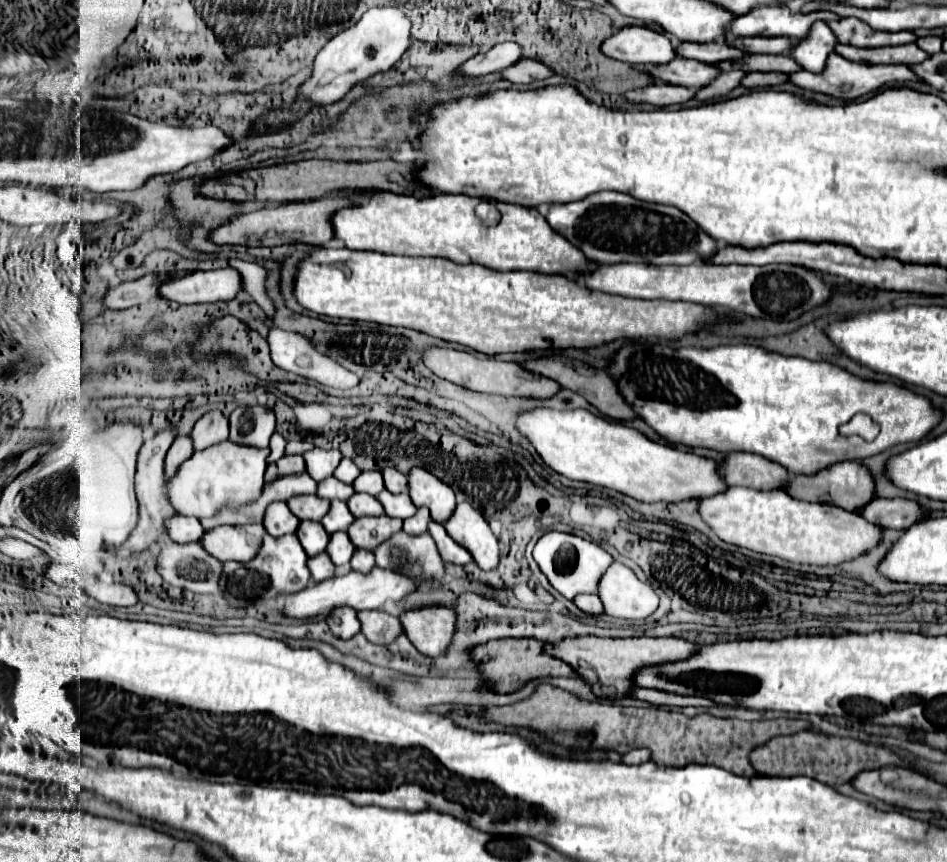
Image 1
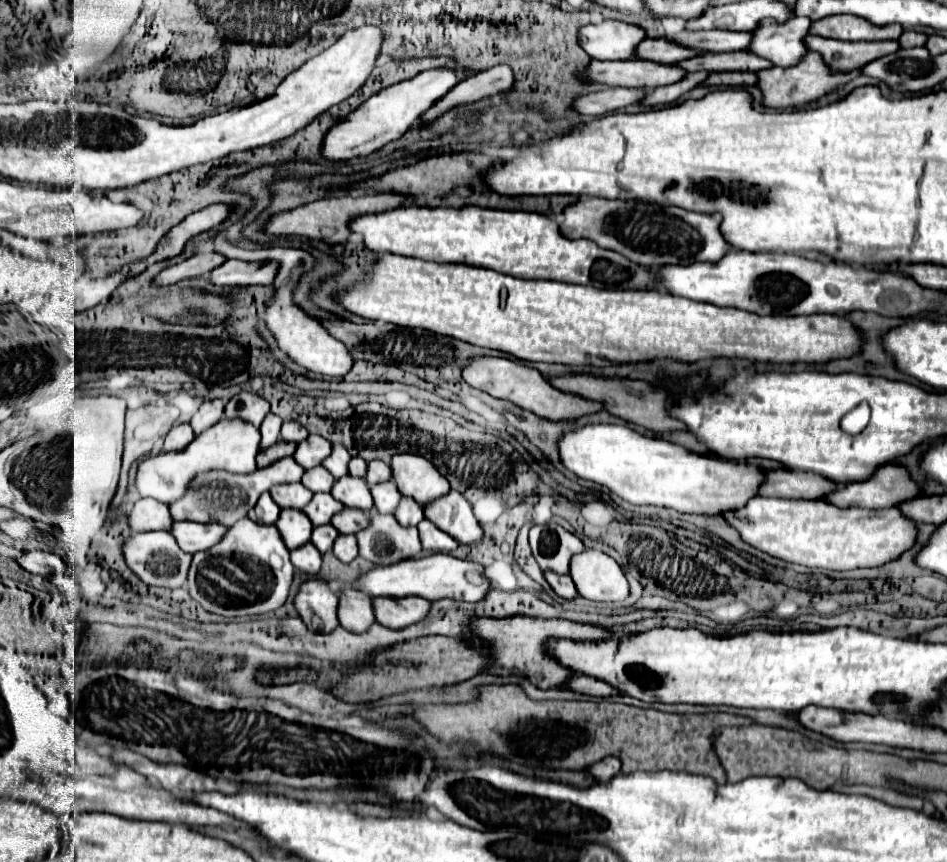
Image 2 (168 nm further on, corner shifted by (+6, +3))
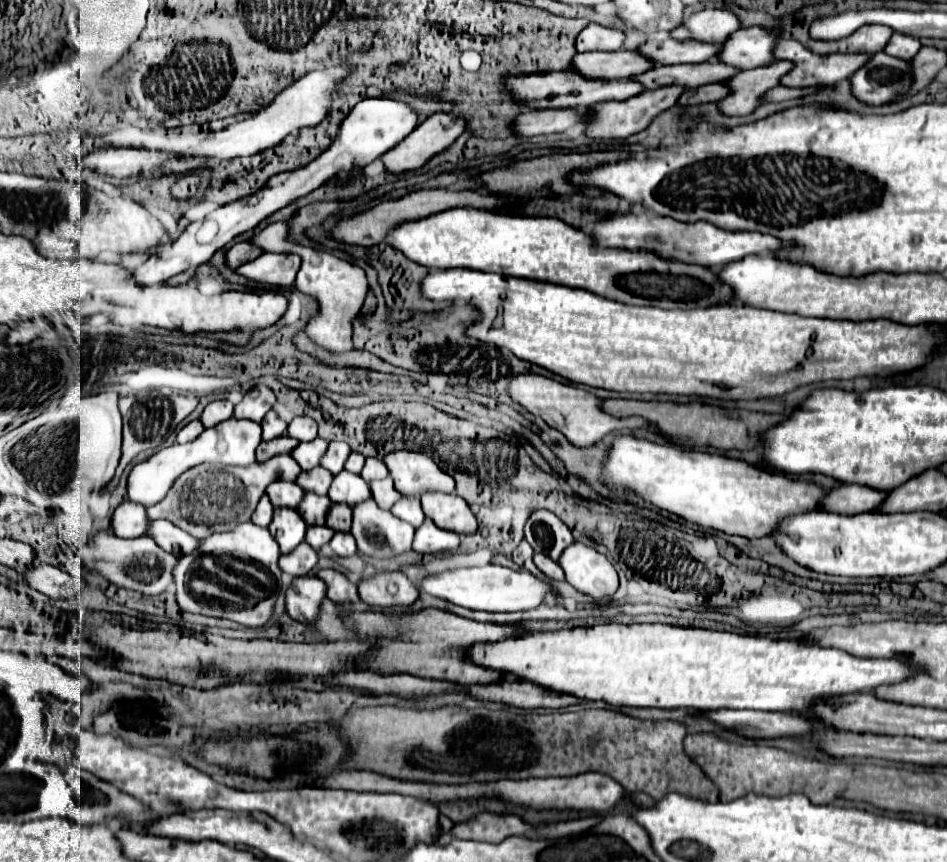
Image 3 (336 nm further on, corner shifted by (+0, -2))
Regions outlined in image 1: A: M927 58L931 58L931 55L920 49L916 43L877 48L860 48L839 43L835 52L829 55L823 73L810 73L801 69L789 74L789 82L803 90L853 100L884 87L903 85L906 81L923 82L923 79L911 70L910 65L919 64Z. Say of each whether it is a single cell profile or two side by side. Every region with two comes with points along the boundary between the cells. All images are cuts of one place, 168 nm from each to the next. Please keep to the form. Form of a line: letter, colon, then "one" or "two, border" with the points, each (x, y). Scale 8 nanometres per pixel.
A: two, border (834, 52), (854, 62), (870, 64), (899, 63), (909, 66)

